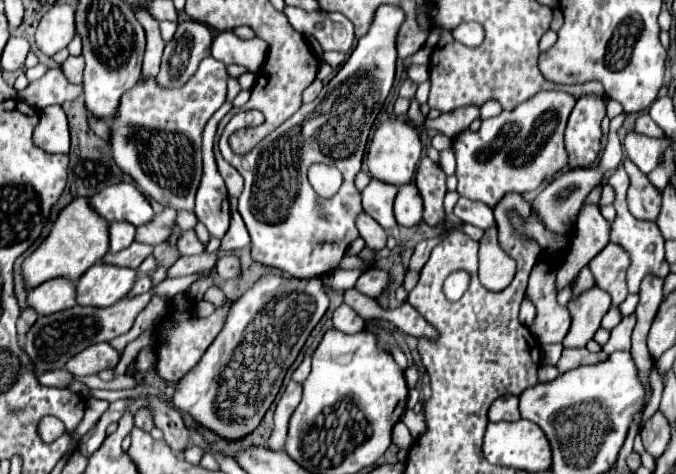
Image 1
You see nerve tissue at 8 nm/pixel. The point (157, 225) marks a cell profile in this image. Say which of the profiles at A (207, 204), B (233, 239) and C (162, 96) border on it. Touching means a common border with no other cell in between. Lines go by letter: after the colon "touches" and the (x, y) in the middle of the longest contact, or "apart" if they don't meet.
A: apart
B: apart
C: touches (171, 208)

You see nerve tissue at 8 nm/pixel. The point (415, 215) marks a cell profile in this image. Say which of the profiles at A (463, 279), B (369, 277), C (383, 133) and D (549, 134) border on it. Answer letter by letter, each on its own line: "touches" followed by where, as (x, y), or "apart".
A: apart
B: apart
C: touches (405, 184)
D: apart

